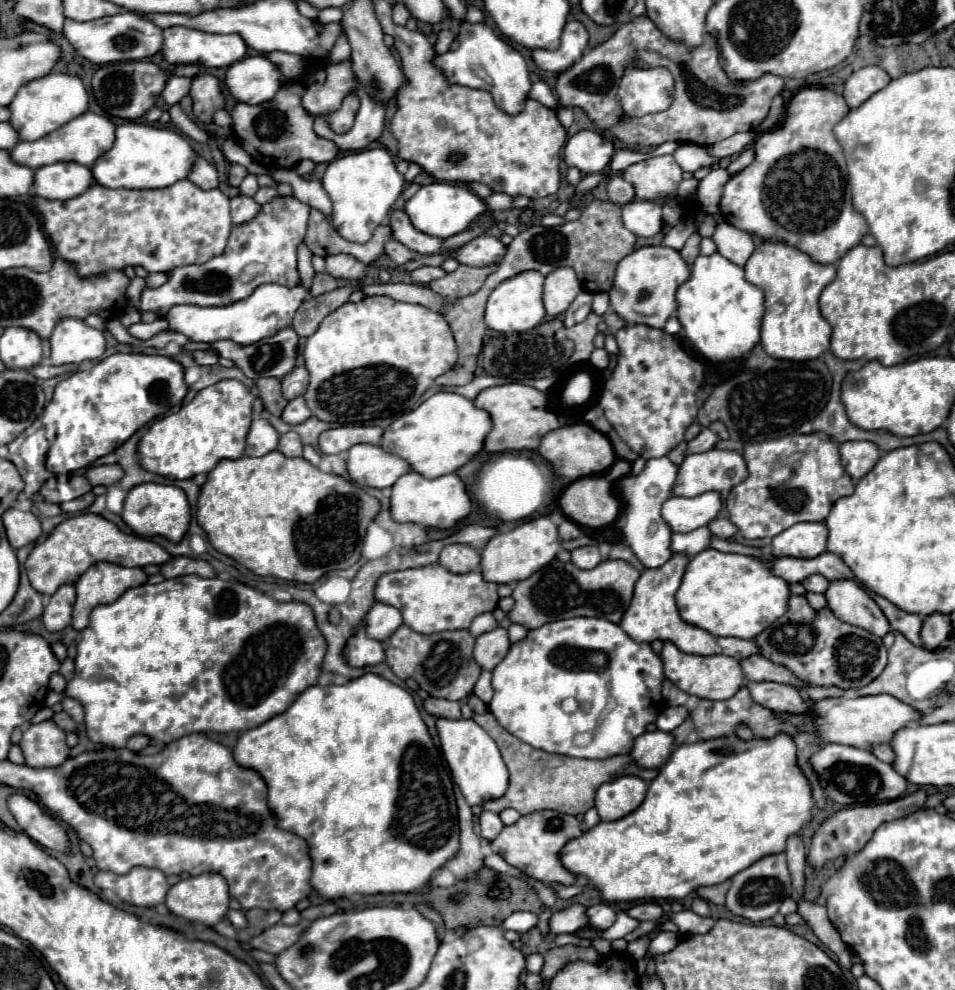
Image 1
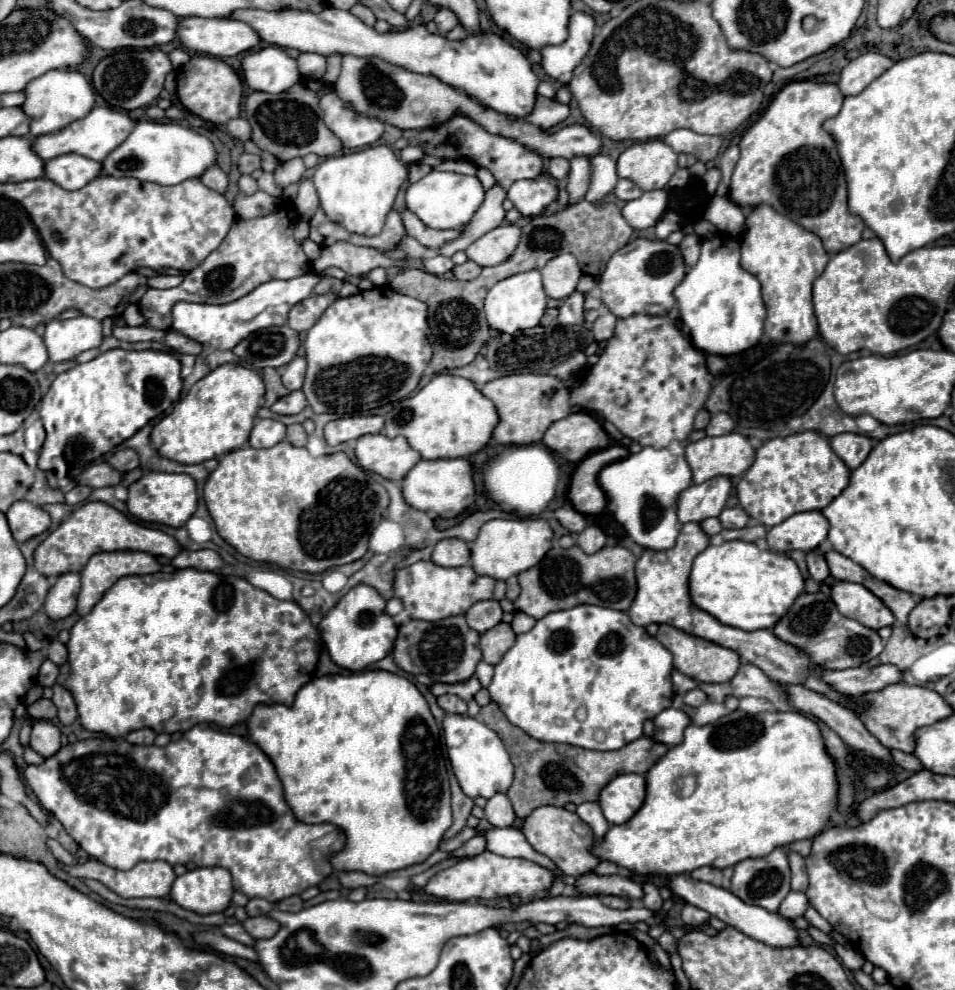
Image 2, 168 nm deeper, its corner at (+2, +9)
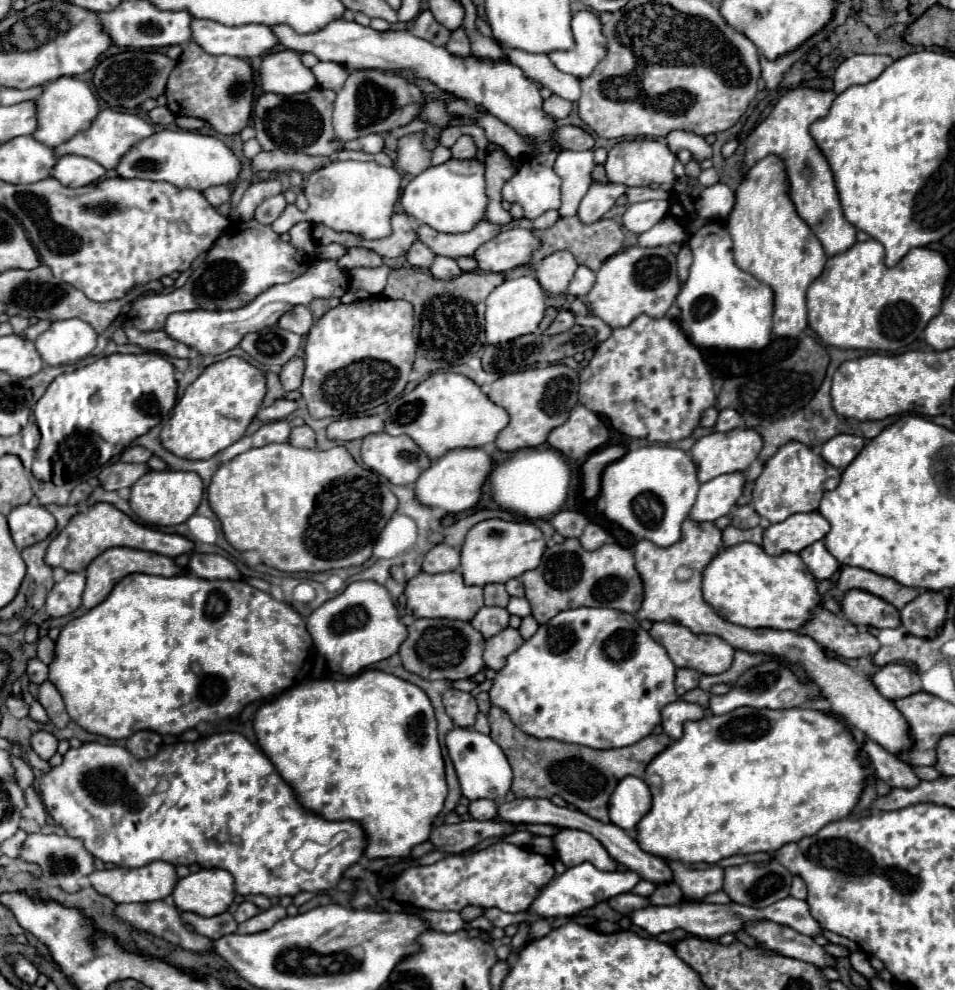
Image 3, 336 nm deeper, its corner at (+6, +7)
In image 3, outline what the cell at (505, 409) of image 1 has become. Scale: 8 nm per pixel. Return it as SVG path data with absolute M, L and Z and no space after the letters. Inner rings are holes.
M563 363L547 365L541 369L527 369L519 373L507 373L499 377L495 383L489 385L487 395L493 403L501 405L511 421L509 425L499 433L495 445L501 451L517 451L525 447L537 447L547 441L547 435L563 425L571 413L571 409L577 405L577 389L579 389L579 373Z

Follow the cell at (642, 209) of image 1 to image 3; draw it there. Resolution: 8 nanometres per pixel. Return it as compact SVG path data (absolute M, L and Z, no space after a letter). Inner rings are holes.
M643 201L627 207L623 215L623 225L633 233L649 231L655 223L669 215L669 201Z

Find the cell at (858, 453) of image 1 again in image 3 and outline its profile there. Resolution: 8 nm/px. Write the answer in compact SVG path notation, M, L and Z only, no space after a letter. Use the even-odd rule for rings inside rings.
M835 435L833 439L825 441L821 447L821 457L833 465L835 469L843 471L855 457L857 453L865 447L865 439L857 435Z

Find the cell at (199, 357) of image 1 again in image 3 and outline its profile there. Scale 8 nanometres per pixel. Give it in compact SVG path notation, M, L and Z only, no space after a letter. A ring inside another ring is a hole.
M125 325L125 333L127 333L131 343L135 343L147 351L157 351L157 353L163 353L167 357L181 357L181 359L189 357L189 347L179 343L179 341L173 341L165 331L143 333L131 325Z

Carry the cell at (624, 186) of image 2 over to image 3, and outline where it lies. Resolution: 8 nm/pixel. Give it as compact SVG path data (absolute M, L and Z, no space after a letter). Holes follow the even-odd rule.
M629 187L627 189L629 203L649 201L649 199L671 199L671 193L663 187Z

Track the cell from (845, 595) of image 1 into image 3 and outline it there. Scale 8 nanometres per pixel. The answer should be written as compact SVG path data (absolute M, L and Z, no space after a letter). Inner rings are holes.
M849 591L841 607L843 615L857 627L901 627L899 609L867 591Z

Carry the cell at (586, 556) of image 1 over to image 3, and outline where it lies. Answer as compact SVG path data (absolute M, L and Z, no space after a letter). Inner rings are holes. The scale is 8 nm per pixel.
M589 523L589 525L585 527L585 531L583 531L583 535L579 537L581 545L583 545L587 551L595 551L595 549L599 549L601 545L607 543L607 539L609 539L607 531L605 531L603 527L599 527L597 523Z

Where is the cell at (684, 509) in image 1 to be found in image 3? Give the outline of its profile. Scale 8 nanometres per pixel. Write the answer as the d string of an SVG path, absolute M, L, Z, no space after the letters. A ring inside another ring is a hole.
M743 473L719 475L703 483L689 517L693 521L715 521L731 513L739 495L743 493L743 487L745 487Z

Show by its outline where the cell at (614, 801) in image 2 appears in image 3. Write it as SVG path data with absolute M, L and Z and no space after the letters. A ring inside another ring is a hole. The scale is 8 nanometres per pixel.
M625 777L617 785L609 801L611 823L625 831L635 831L637 823L649 809L651 809L651 791L647 783L639 777Z

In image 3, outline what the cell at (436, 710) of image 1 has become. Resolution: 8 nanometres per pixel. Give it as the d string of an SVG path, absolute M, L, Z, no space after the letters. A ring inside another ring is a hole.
M447 689L443 693L443 705L445 705L447 715L453 719L453 723L457 727L469 729L475 725L479 707L477 707L477 701L473 695L469 695L465 691L457 691L457 689Z

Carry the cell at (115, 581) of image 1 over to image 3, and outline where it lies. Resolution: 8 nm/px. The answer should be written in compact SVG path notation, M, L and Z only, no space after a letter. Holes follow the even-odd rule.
M129 547L107 549L85 571L85 575L87 575L87 587L85 587L85 593L83 593L83 607L85 609L93 609L95 605L99 605L111 593L111 589L115 587L115 583L121 581L125 575L131 575L131 573L149 573L149 575L173 577L173 575L187 573L187 569L179 567L175 563L175 559L171 559L171 557L157 555L157 553L151 553L151 551L139 551L139 549L129 549Z

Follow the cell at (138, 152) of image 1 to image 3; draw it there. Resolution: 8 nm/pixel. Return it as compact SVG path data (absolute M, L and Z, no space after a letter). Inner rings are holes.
M163 129L151 135L149 139L143 139L121 159L117 173L121 177L129 179L149 179L149 181L167 181L175 185L177 189L195 189L205 191L215 185L229 185L233 183L241 173L241 161L239 157L217 137L201 135L195 131L183 131L183 129Z

